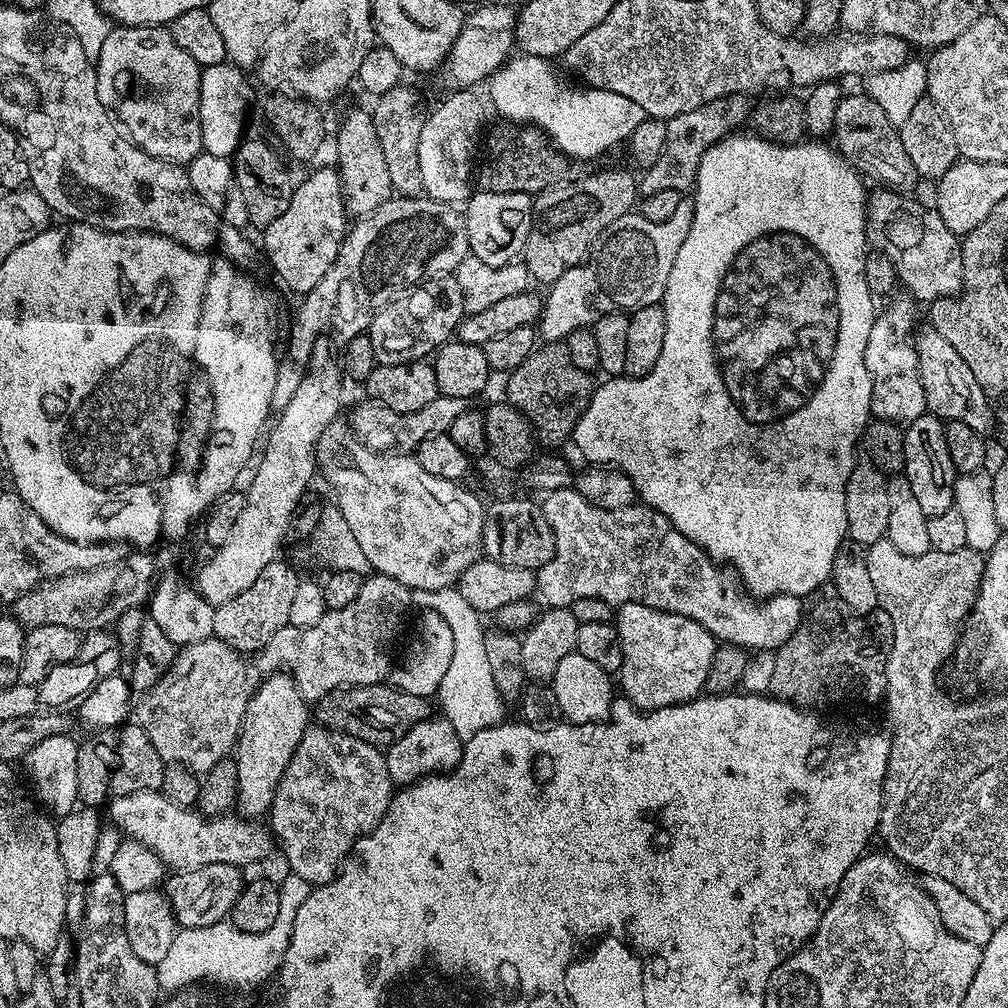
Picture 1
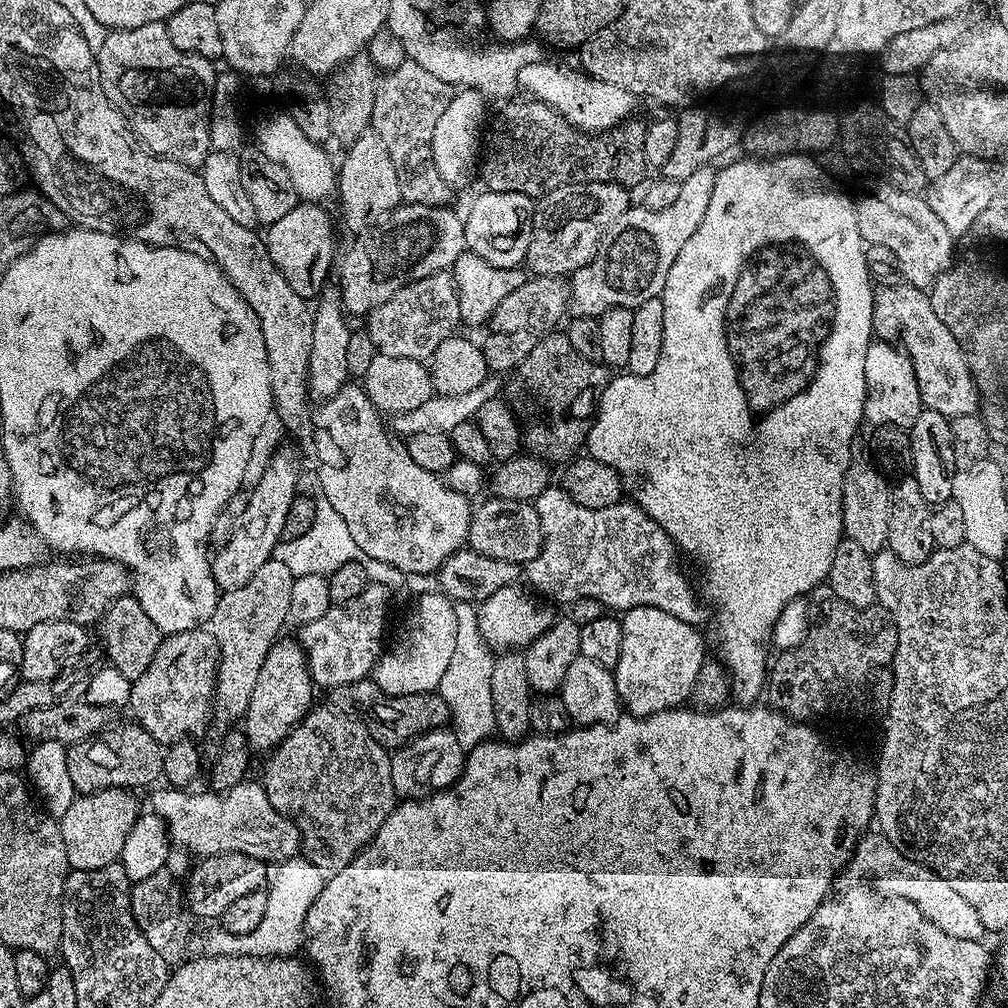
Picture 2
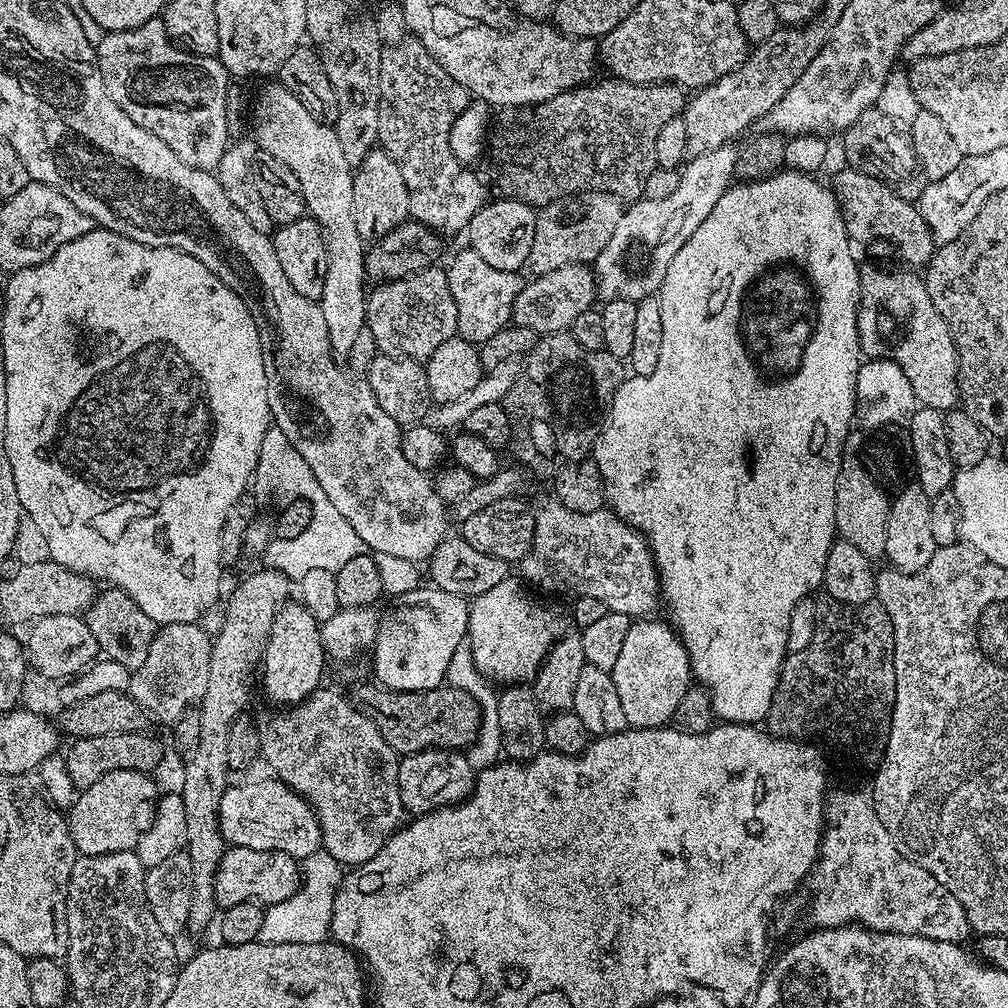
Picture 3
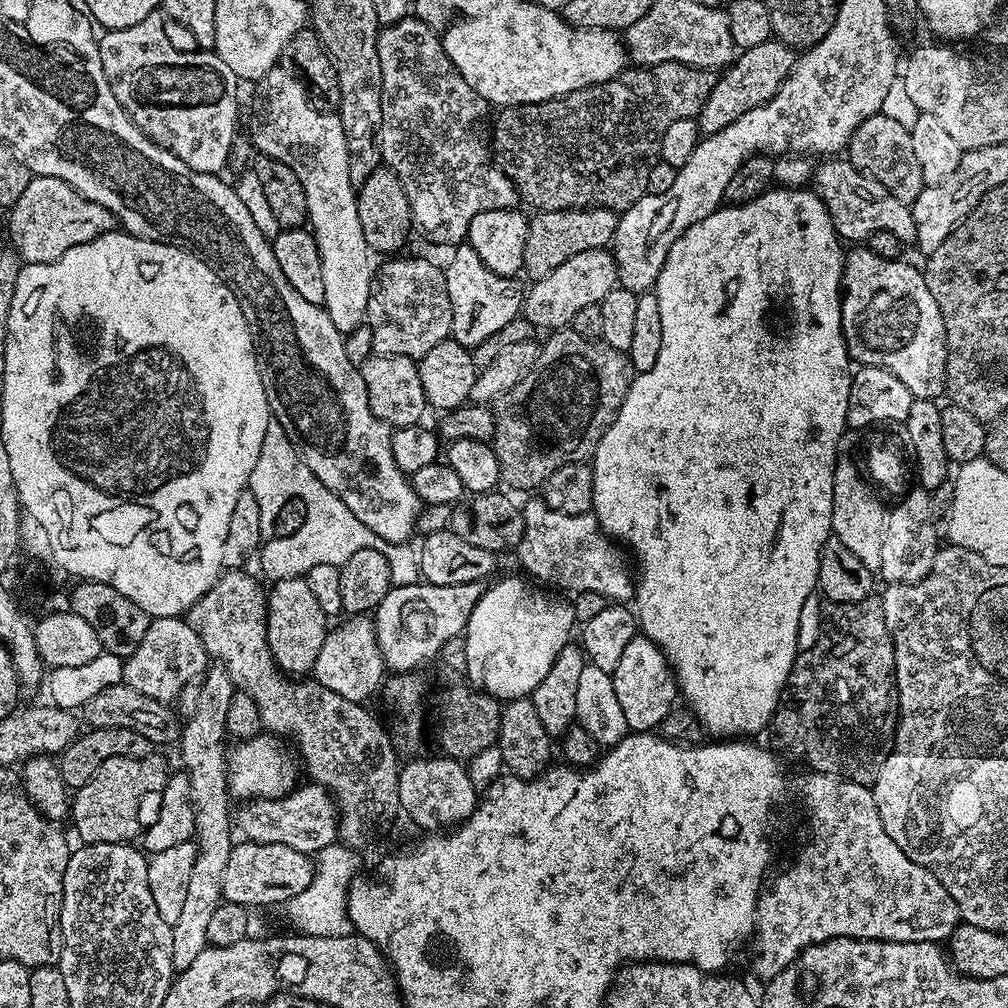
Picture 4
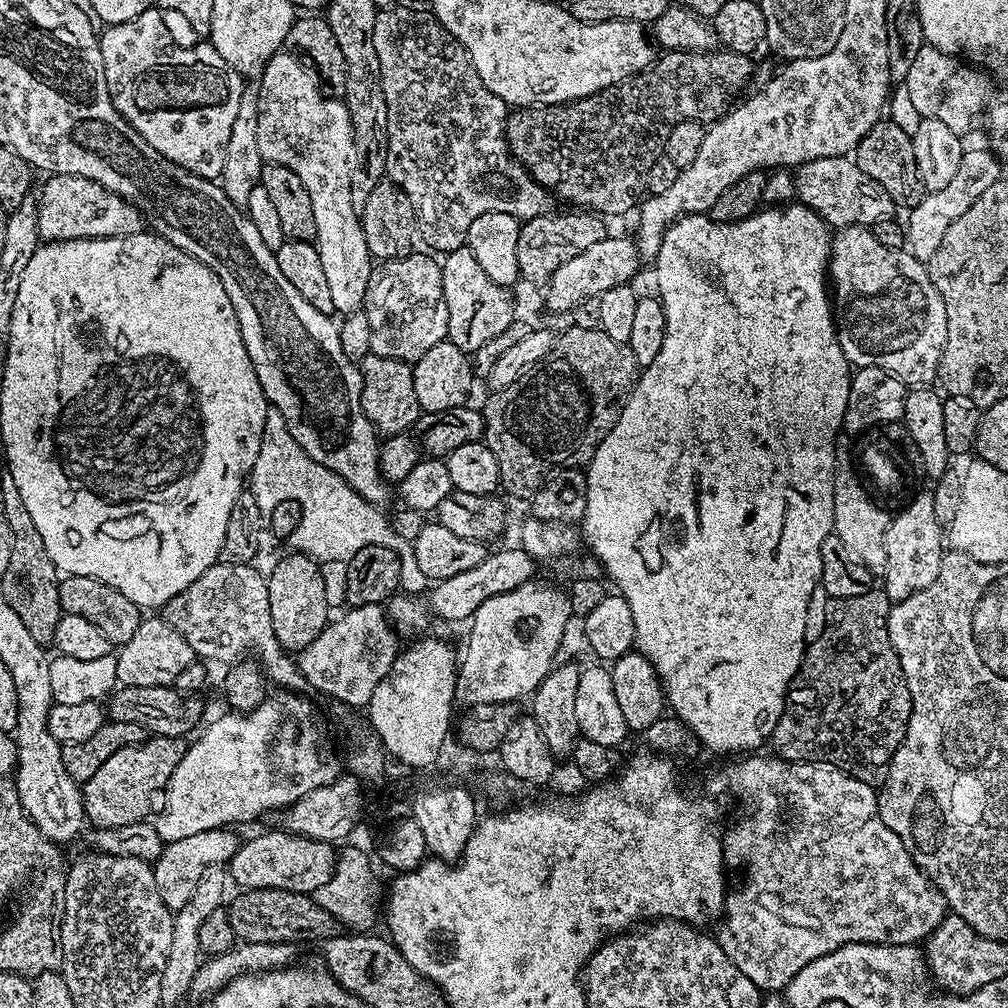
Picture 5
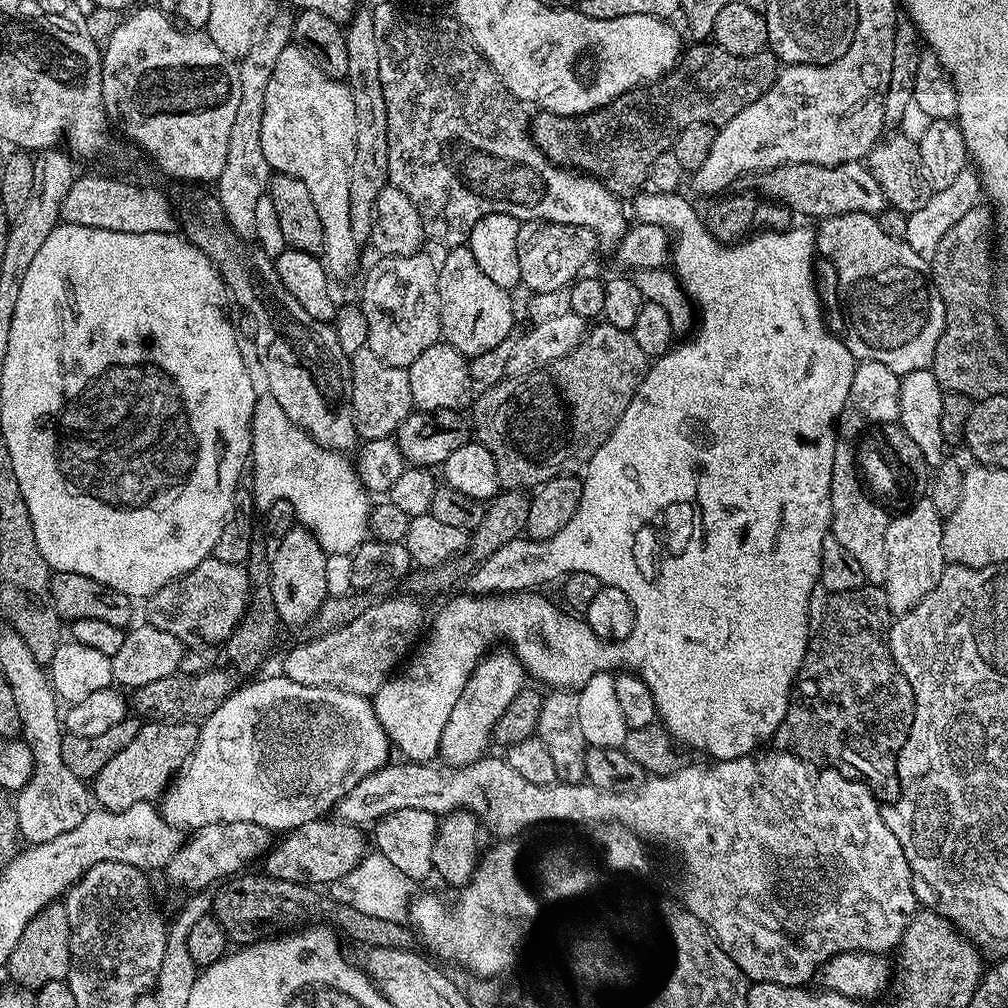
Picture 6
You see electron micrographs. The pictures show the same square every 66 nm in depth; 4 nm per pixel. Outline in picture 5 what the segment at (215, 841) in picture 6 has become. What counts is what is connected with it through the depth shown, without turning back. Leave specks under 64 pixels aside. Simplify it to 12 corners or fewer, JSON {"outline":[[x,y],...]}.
{"outline":[[231,827],[163,845],[158,894],[173,914],[208,868],[227,865],[241,837]]}

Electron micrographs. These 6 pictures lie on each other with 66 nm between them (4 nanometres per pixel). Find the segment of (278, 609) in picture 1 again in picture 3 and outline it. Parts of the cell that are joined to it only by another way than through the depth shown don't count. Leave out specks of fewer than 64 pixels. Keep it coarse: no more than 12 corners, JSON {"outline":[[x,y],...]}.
{"outline":[[261,567],[214,632],[184,768],[188,928],[217,915],[230,726],[247,708],[290,579]]}

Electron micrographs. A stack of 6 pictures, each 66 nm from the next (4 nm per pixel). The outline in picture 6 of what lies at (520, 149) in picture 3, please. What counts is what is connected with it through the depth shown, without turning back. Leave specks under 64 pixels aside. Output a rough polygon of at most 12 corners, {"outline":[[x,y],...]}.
{"outline":[[683,49],[665,76],[580,116],[537,111],[551,164],[623,194],[686,126],[776,81],[770,50]]}

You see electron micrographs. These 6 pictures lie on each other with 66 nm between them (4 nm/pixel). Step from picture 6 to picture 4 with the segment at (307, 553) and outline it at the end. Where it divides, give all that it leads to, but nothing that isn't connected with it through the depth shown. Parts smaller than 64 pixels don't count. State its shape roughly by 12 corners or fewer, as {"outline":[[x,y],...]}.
{"outline":[[303,575],[267,593],[270,652],[281,672],[311,673],[328,637]]}

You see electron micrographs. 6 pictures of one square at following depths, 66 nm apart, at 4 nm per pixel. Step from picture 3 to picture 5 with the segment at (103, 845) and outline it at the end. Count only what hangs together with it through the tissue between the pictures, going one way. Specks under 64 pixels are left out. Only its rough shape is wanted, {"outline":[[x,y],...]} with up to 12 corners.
{"outline":[[149,735],[82,786],[93,829],[141,823],[186,744]]}

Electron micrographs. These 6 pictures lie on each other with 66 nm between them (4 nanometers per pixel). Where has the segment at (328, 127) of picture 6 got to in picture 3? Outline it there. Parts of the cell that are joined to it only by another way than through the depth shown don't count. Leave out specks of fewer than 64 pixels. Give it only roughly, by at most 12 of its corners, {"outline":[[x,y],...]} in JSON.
{"outline":[[284,82],[256,96],[260,152],[298,178],[326,246],[318,301],[337,357],[366,327],[353,165]]}

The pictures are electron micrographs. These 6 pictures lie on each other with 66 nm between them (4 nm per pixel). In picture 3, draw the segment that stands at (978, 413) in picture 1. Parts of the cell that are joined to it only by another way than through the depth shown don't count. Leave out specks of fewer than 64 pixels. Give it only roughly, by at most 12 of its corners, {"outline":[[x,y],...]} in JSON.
{"outline":[[861,267],[860,351],[945,413],[960,363],[912,272]]}

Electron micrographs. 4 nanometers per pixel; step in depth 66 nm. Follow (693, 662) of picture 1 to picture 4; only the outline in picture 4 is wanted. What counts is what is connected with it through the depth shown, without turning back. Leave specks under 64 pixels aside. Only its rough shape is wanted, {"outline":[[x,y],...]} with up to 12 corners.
{"outline":[[638,634],[612,671],[629,733],[678,700],[664,651]]}

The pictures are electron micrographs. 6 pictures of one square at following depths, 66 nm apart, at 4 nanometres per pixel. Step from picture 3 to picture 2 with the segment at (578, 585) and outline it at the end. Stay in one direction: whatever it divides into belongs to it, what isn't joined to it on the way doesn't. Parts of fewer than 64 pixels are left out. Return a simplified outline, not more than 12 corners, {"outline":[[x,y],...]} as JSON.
{"outline":[[563,486],[534,503],[541,597],[654,606],[705,605],[666,530],[637,504],[590,510]]}

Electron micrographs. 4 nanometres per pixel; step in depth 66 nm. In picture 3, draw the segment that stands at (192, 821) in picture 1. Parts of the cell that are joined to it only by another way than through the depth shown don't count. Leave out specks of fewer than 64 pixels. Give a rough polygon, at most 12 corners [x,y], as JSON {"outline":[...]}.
{"outline":[[275,778],[222,794],[225,845],[303,862],[316,812]]}

